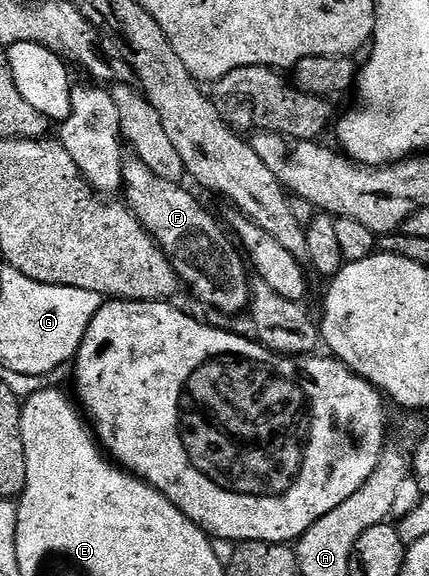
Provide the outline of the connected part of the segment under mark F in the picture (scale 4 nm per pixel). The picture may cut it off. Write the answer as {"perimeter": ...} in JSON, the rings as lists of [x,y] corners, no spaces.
{"perimeter":[[[127,156],[122,162],[122,187],[124,190],[124,203],[140,219],[140,223],[154,236],[164,255],[172,263],[179,282],[188,288],[189,296],[200,299],[200,303],[206,303],[224,313],[242,315],[250,307],[250,277],[248,265],[240,252],[239,246],[222,231],[217,221],[209,211],[193,197],[183,186],[176,181],[160,179],[144,167],[144,163],[138,157]]]}

